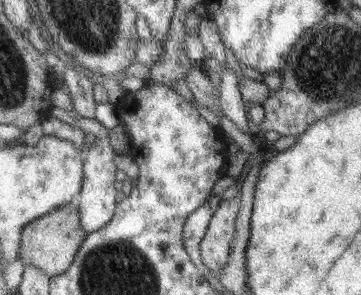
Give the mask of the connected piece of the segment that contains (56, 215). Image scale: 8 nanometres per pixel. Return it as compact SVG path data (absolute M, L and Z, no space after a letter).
M76 204L60 205L58 209L50 211L48 215L38 217L23 227L19 242L20 259L24 266L36 265L40 271L46 271L50 278L56 277L56 275L61 276L74 263L74 257L76 257L86 234L80 223L80 213Z

